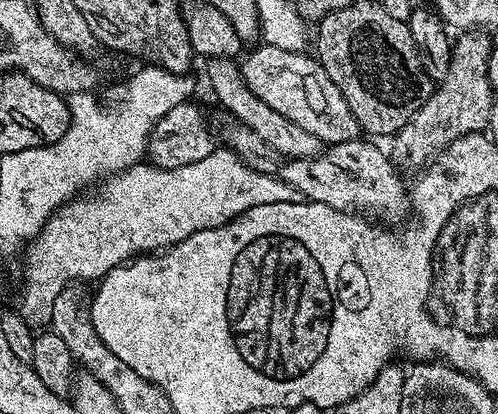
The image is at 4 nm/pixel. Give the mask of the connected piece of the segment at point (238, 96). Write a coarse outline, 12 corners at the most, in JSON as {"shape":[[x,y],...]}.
{"shape":[[206,59],[216,100],[276,155],[320,153],[317,136],[245,84],[236,59]]}

